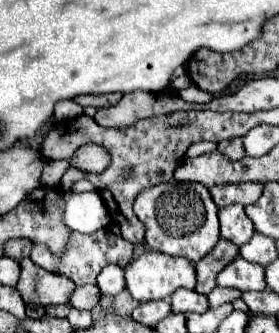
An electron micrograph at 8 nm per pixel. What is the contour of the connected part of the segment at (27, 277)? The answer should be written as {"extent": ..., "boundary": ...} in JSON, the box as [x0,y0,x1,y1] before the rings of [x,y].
{"extent":[17,258,75,306],"boundary":[[[23,258],[17,290],[27,304],[53,306],[67,304],[71,292],[75,290],[75,284],[65,276],[43,270],[35,262],[31,262],[31,258]]]}

